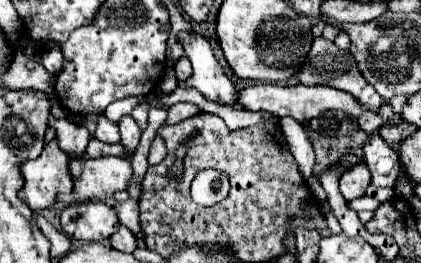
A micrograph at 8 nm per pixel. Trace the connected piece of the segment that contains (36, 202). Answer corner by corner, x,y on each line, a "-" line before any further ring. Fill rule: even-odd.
55,139
37,159
23,163
21,173
25,185
19,195
33,211
49,209
57,203
59,193
73,191
73,183
67,171
67,155
59,151

